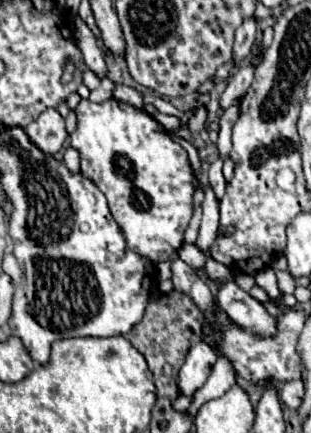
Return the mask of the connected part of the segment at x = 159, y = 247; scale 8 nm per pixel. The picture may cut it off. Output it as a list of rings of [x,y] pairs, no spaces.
[[[115,98],[105,102],[81,100],[75,108],[77,128],[71,134],[71,146],[81,154],[81,172],[105,194],[115,222],[125,234],[127,246],[151,262],[171,258],[183,244],[183,234],[193,216],[193,174],[187,152],[181,144],[171,140],[169,132],[149,114]]]

